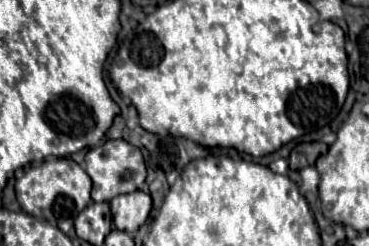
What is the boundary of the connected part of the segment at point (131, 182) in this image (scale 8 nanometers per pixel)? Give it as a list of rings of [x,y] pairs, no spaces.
[[[108,139],[102,145],[92,147],[86,153],[86,173],[92,180],[91,198],[93,201],[110,201],[116,195],[132,193],[140,189],[146,181],[146,165],[138,147],[124,139]]]

